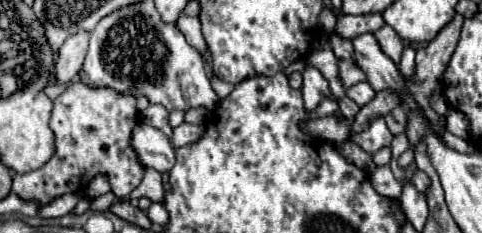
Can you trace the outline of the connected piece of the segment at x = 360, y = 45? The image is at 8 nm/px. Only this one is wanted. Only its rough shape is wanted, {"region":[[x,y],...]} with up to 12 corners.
{"region":[[371,33],[355,37],[357,65],[375,91],[399,91],[403,75]]}

